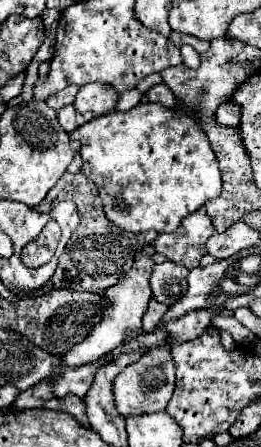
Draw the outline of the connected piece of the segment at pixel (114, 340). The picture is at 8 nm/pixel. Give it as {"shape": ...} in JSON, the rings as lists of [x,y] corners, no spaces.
{"shape":[[[143,244],[139,248],[139,254],[135,258],[135,264],[133,268],[111,288],[107,288],[105,296],[107,300],[111,302],[109,310],[103,312],[103,318],[99,322],[99,326],[95,326],[91,330],[91,334],[81,342],[77,344],[75,348],[71,348],[65,356],[63,356],[63,362],[69,364],[69,366],[83,366],[83,364],[89,364],[93,360],[99,360],[103,354],[115,350],[121,340],[125,338],[125,332],[127,330],[139,330],[141,328],[141,318],[147,310],[147,302],[151,298],[151,288],[149,288],[149,274],[151,274],[151,268],[153,268],[153,260],[151,260],[151,254],[155,250],[149,246],[149,244]]]}

